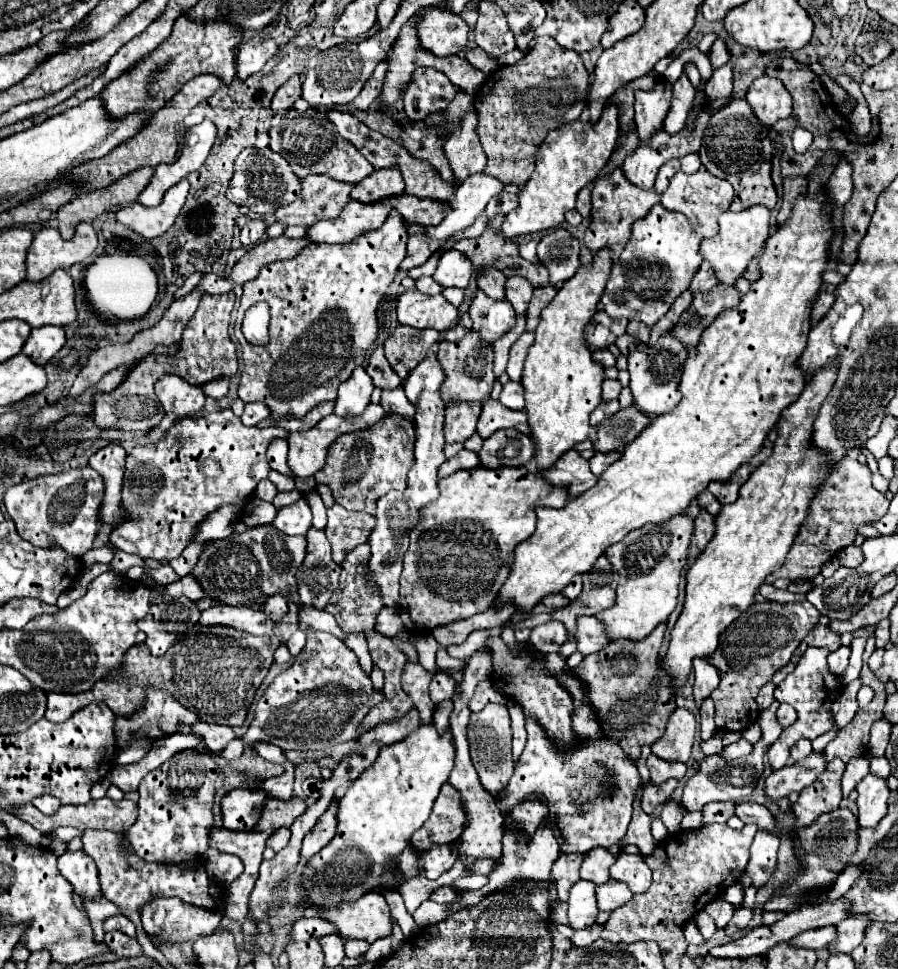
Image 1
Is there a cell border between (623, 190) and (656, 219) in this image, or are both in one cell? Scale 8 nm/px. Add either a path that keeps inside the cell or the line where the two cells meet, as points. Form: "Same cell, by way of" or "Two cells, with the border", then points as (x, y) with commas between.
Two cells, with the border (614, 263), (619, 262), (619, 256), (631, 237), (633, 224), (638, 219), (646, 217), (648, 211), (654, 205), (659, 204)

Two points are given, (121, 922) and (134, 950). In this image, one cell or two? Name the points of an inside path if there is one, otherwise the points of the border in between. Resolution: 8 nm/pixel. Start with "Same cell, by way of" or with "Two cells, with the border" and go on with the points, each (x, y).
Two cells, with the border (105, 932), (118, 930), (122, 931), (122, 933), (126, 933), (126, 935), (129, 935), (130, 937), (136, 938)

